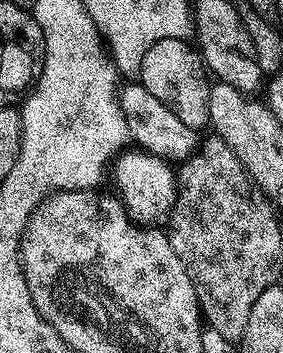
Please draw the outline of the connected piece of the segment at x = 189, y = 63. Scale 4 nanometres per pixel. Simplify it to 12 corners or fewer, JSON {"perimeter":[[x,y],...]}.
{"perimeter":[[188,40],[146,50],[138,82],[186,126],[209,127],[210,73]]}

